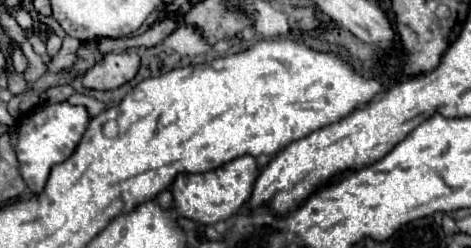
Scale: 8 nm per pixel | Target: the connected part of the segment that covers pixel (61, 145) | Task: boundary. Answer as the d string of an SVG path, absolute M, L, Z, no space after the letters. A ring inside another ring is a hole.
M60 102L54 106L46 106L44 110L38 110L20 122L16 154L18 154L18 162L20 162L20 172L30 188L30 192L40 192L48 178L50 168L62 160L66 160L74 152L88 120L90 118L88 118L86 108Z

